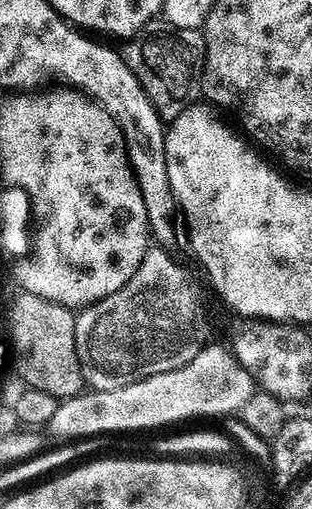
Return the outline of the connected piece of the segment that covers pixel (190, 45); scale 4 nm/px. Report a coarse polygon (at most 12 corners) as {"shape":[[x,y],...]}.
{"shape":[[151,21],[122,60],[163,121],[203,94],[199,29]]}

